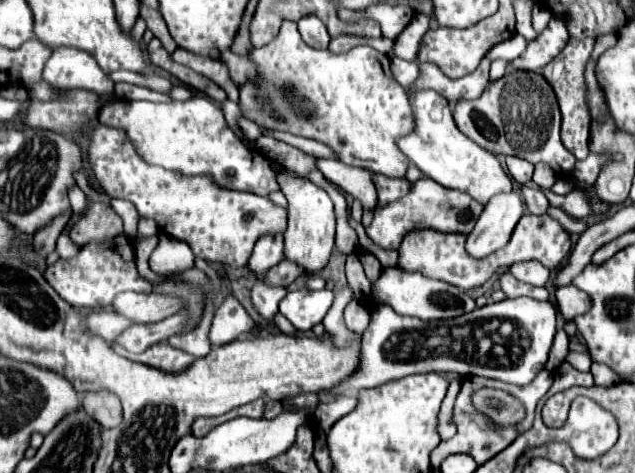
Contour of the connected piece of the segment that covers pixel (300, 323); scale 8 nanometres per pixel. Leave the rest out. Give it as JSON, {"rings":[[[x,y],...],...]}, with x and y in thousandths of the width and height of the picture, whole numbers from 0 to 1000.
{"rings":[[[455,615],[439,641],[439,662],[449,666],[471,700],[487,700],[509,679],[512,662],[524,645],[524,615]]]}

